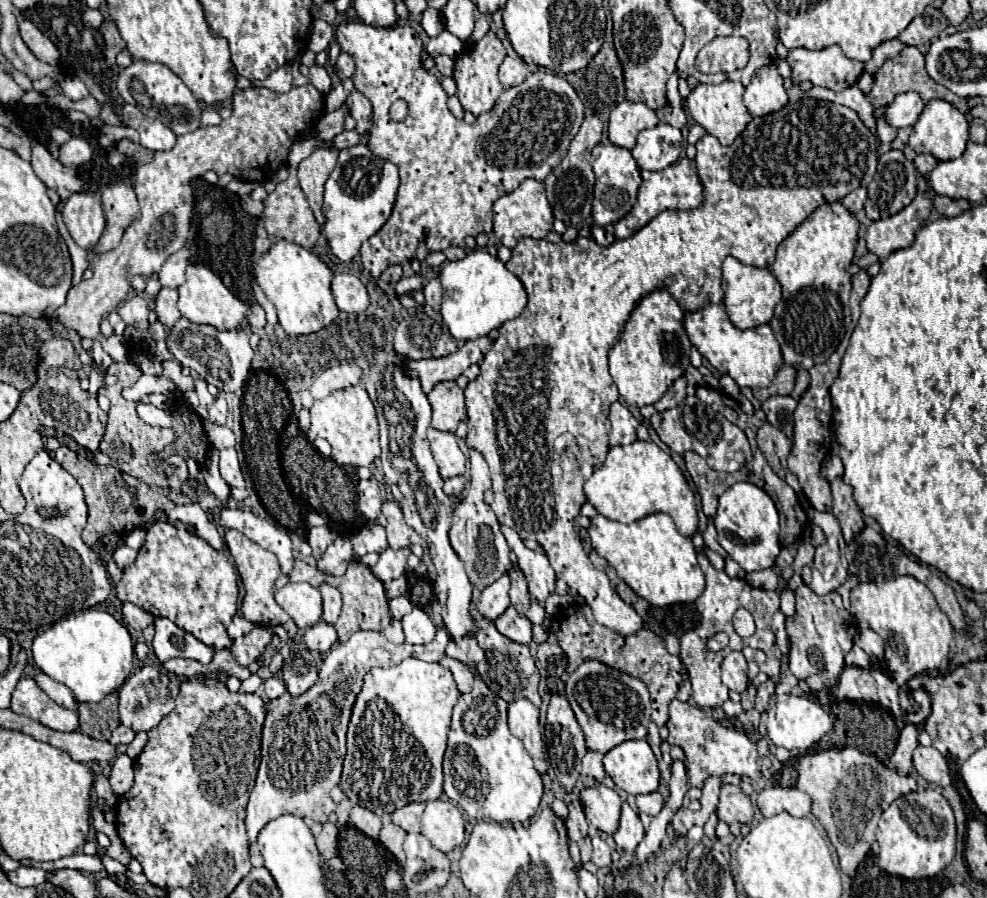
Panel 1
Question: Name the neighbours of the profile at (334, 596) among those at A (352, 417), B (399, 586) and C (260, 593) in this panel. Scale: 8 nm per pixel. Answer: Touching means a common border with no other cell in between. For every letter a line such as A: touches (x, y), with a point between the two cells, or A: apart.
A: apart
B: apart
C: apart

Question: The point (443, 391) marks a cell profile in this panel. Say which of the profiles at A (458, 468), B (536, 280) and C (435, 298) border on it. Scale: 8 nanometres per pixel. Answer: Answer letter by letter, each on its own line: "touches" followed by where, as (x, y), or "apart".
A: touches (442, 430)
B: touches (465, 406)
C: apart

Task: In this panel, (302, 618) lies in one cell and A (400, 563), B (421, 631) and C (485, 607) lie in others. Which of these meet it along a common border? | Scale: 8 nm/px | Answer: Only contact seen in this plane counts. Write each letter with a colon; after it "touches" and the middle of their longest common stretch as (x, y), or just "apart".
A: apart
B: apart
C: apart

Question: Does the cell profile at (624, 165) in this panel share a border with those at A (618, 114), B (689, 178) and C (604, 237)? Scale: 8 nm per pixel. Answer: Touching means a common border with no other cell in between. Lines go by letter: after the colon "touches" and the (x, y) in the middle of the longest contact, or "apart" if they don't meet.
A: touches (620, 145)
B: touches (635, 200)
C: touches (601, 226)

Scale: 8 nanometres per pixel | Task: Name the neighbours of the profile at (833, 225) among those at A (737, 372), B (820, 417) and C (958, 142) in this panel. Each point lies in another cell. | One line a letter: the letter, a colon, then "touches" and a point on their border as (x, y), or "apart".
A: touches (777, 341)
B: touches (845, 331)
C: apart

